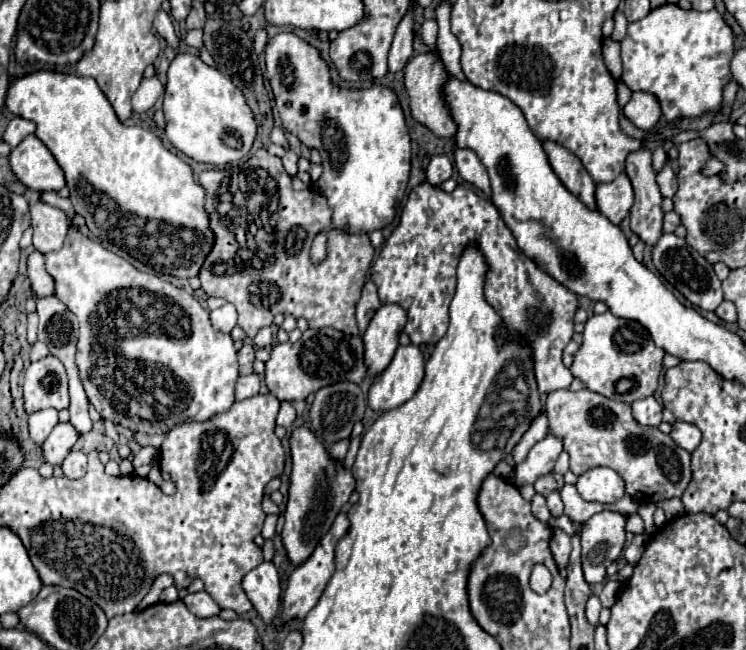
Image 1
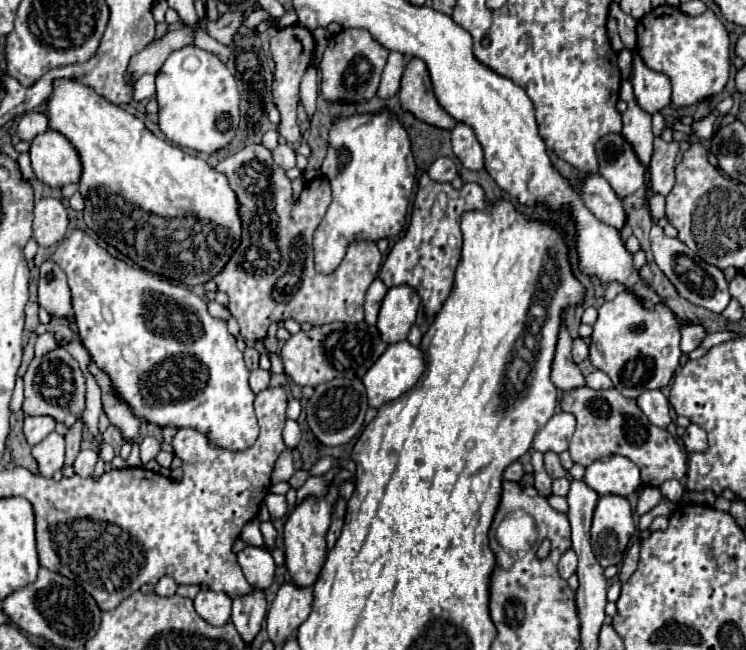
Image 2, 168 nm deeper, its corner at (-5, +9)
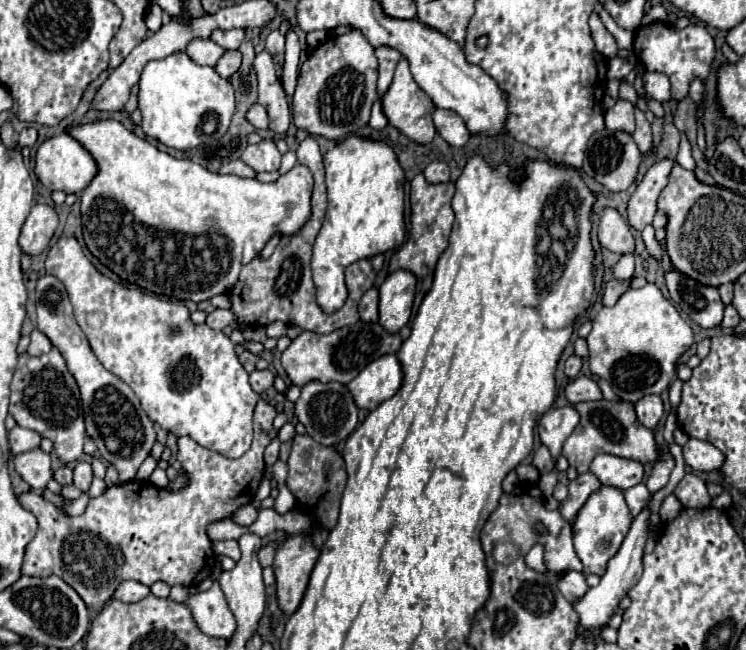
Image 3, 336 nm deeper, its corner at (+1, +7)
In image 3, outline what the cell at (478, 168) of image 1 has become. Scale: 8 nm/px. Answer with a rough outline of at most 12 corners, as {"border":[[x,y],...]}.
{"border":[[435,110],[435,128],[453,148],[469,142],[465,122],[453,110]]}

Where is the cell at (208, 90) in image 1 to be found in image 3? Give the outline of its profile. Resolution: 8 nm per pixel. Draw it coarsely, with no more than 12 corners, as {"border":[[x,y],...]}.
{"border":[[185,52],[145,66],[141,128],[175,150],[219,140],[229,80]]}

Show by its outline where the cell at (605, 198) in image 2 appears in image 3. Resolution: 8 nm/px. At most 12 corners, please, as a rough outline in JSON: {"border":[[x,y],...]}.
{"border":[[615,208],[601,210],[601,246],[633,252],[631,228]]}

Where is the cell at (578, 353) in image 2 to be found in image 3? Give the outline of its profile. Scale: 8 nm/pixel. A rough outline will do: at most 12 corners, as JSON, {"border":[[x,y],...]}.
{"border":[[569,356],[565,360],[565,374],[575,378],[581,370],[581,358]]}

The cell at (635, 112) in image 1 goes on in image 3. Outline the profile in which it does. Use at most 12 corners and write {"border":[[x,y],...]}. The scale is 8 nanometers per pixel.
{"border":[[645,72],[645,96],[669,100],[669,80],[659,72]]}

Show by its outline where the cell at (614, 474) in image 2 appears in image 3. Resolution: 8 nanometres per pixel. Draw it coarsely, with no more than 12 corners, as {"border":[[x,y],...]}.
{"border":[[599,454],[591,470],[603,486],[627,490],[643,480],[643,464]]}

